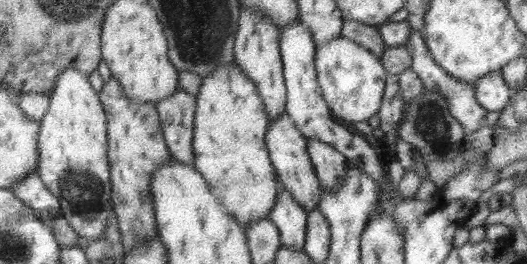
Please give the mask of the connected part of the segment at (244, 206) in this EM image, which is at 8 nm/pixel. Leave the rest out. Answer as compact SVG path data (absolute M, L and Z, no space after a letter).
M235 61L219 65L213 73L202 78L196 95L193 167L207 179L213 195L244 228L251 221L269 218L279 191L265 140L269 123L257 85Z

